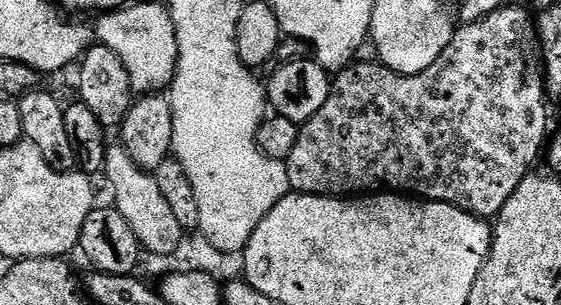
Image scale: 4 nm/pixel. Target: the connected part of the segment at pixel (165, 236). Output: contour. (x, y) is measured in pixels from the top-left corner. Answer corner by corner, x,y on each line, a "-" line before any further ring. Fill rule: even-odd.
111,144
107,147
107,165
105,175
107,182
111,185
111,190
115,193
114,209
129,220
129,228
133,228
133,236
137,236
140,247
149,253
169,254
181,243
185,233
181,225
177,224
176,217
173,216
172,209
169,208
168,201
165,200
157,186
154,173
145,171
125,152
121,144

